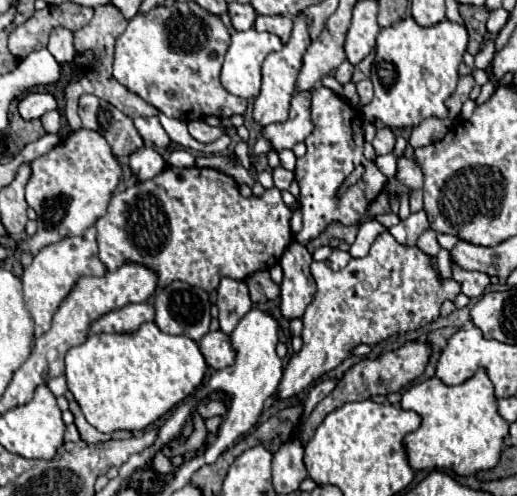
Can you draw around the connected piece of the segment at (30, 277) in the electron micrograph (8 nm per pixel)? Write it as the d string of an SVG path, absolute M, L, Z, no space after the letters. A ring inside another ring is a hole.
M95 228L83 232L83 236L65 236L59 242L41 248L33 262L23 270L23 294L25 294L25 306L31 312L35 320L35 336L41 336L49 330L51 318L55 310L59 308L61 300L69 294L75 280L79 276L103 276L105 264L97 256L97 242L95 242Z

